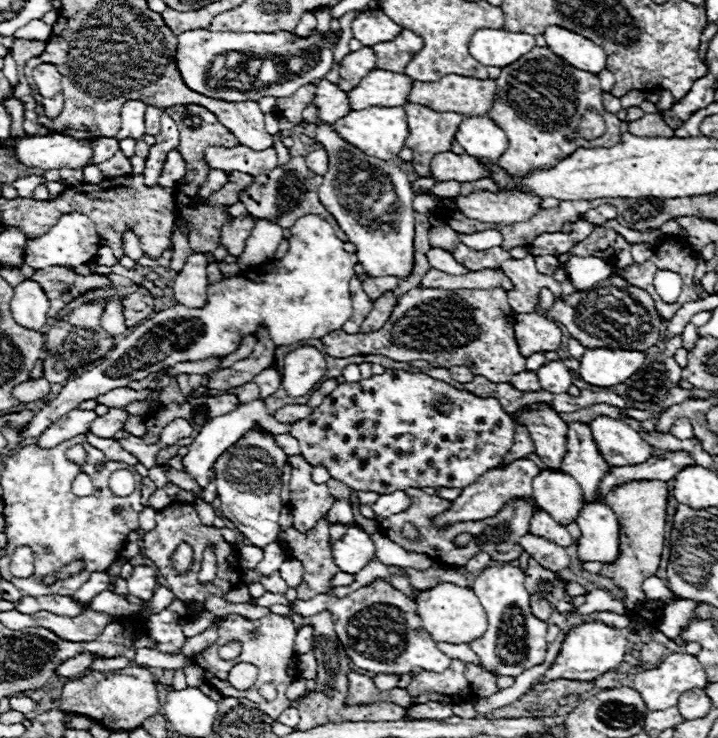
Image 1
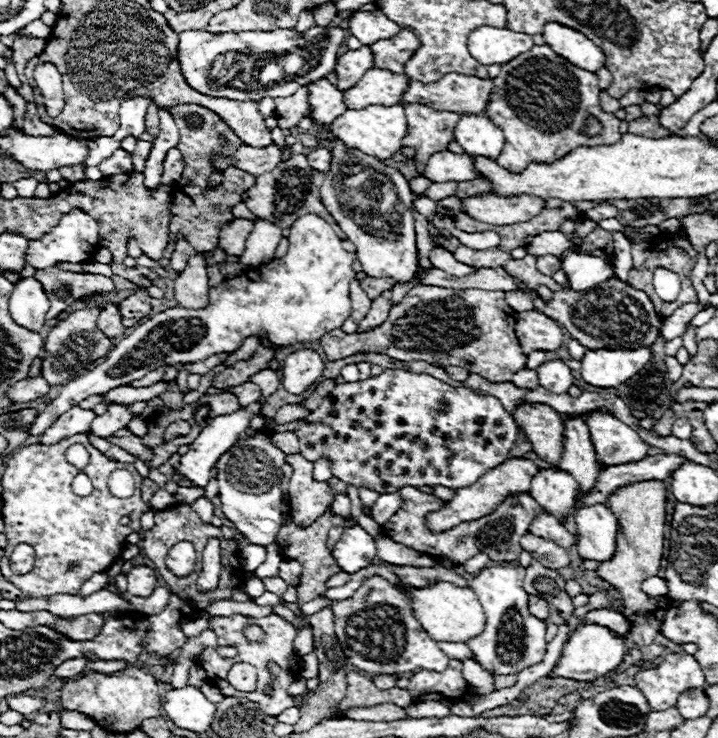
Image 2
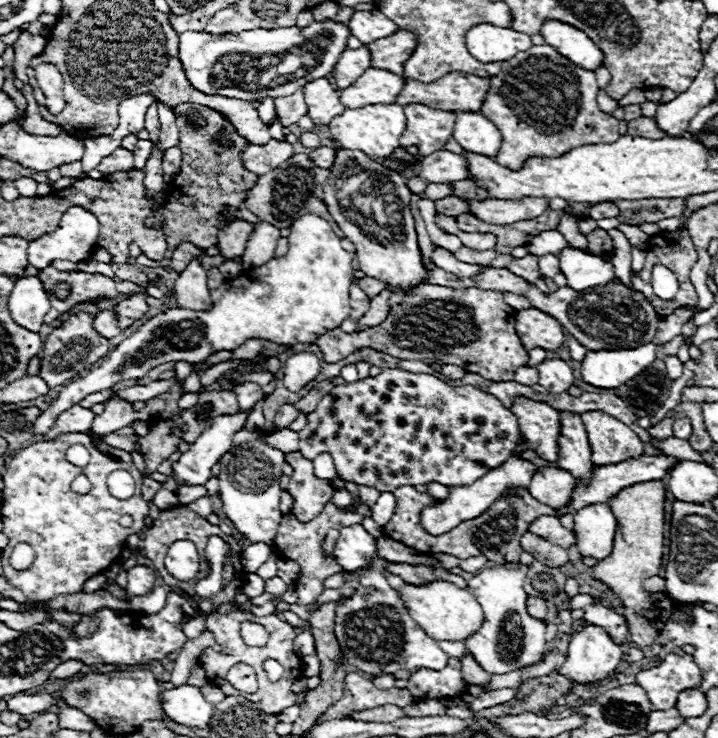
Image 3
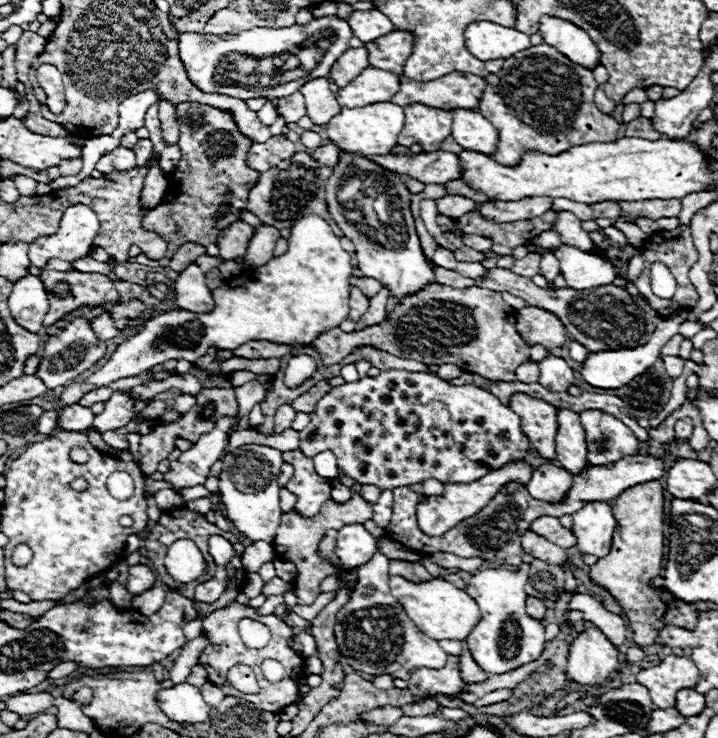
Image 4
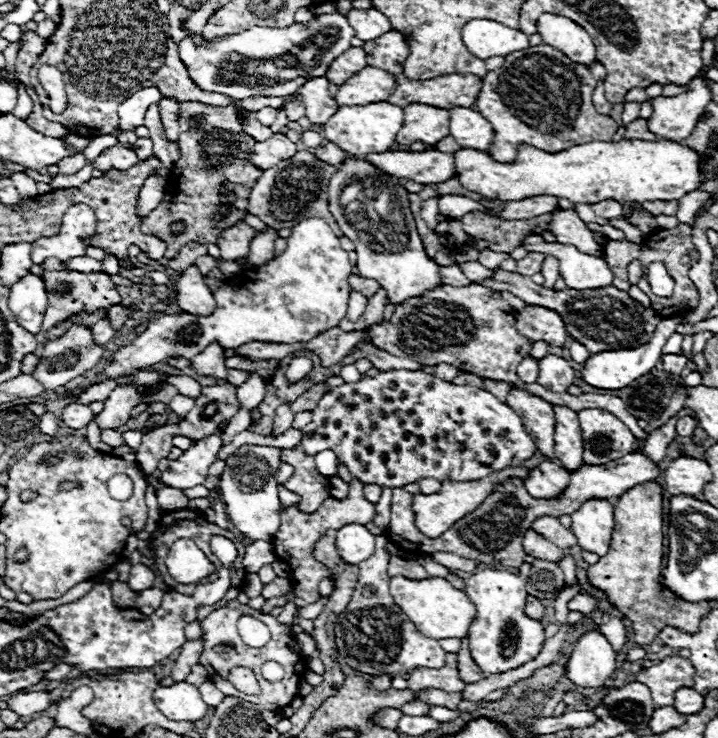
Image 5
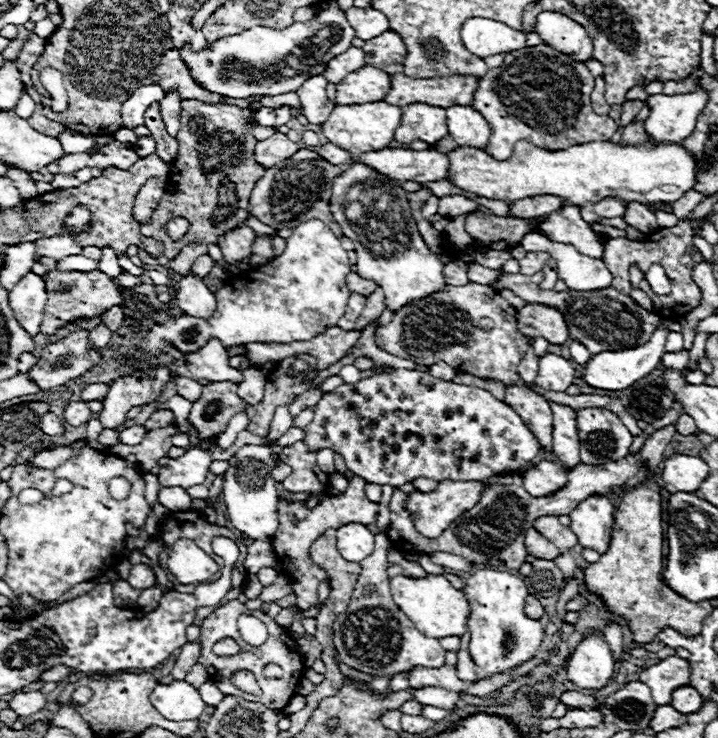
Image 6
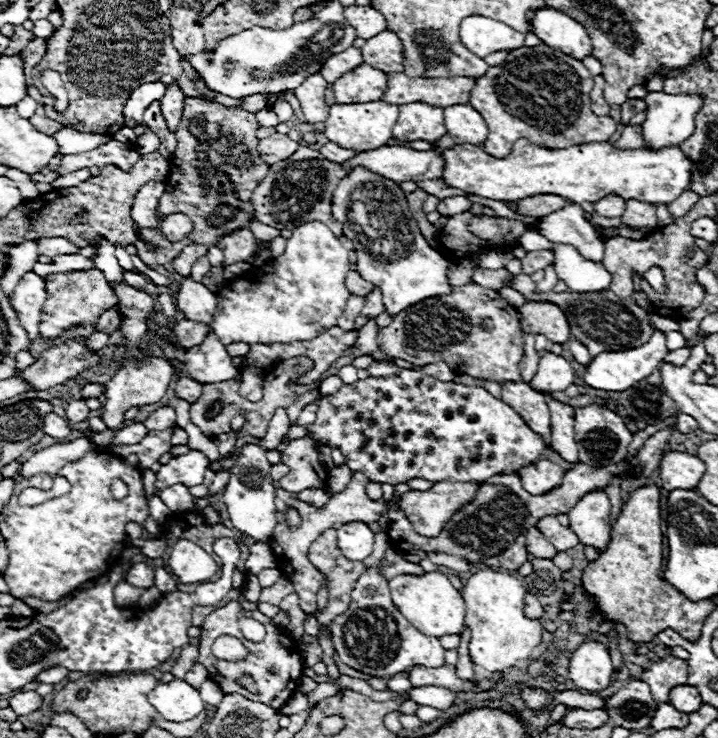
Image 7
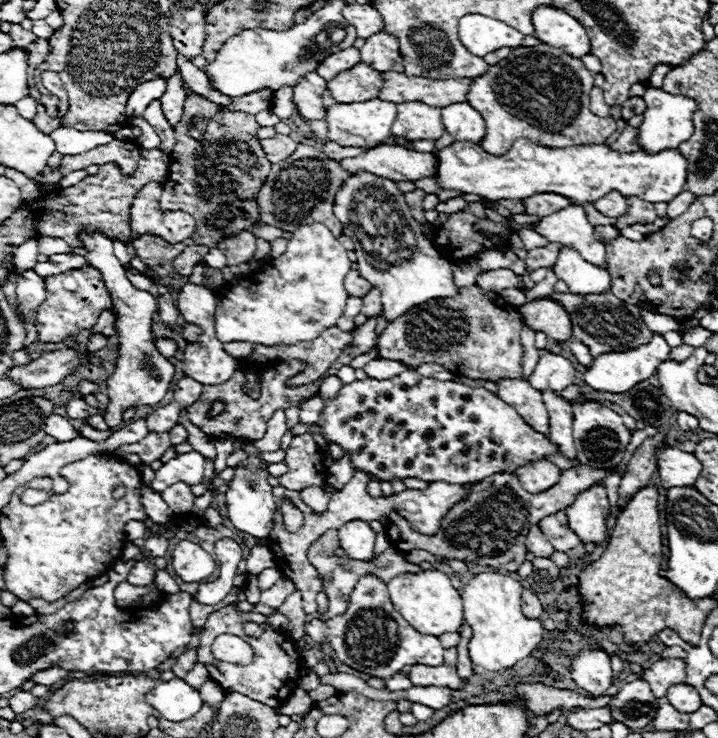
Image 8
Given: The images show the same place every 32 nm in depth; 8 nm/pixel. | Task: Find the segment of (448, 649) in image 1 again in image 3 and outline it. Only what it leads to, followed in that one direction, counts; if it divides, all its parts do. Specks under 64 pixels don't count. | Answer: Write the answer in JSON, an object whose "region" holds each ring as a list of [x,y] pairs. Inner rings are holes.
{"region":[[[442,642],[440,648],[442,648],[448,656],[454,656],[454,658],[458,658],[458,656],[462,656],[462,654],[466,652],[464,642]]]}

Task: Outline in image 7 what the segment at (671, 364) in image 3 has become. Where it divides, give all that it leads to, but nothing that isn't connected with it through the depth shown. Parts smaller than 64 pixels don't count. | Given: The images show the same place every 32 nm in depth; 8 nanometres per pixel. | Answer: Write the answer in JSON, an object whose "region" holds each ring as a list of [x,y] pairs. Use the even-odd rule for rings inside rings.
{"region":[[[682,346],[682,348],[678,348],[678,350],[672,350],[672,352],[668,352],[668,356],[666,356],[666,360],[664,362],[674,362],[674,364],[684,364],[686,360],[688,360],[688,356],[690,356],[690,346]]]}

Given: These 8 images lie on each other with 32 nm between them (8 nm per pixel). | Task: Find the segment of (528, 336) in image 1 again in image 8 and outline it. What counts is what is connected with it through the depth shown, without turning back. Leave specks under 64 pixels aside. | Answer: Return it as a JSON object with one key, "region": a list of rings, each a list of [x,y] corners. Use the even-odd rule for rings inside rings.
{"region":[[[538,300],[536,304],[524,304],[518,308],[526,326],[536,332],[544,332],[556,342],[566,342],[572,336],[572,320],[562,304],[556,300]]]}

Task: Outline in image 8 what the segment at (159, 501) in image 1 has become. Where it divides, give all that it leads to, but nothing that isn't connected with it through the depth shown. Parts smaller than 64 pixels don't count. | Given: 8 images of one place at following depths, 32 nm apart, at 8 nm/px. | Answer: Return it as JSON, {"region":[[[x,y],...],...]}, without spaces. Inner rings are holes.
{"region":[[[178,482],[178,484],[172,484],[170,488],[166,488],[162,492],[164,496],[164,502],[172,508],[174,514],[188,514],[192,510],[192,504],[194,504],[194,494],[192,494],[192,488],[184,482]]]}

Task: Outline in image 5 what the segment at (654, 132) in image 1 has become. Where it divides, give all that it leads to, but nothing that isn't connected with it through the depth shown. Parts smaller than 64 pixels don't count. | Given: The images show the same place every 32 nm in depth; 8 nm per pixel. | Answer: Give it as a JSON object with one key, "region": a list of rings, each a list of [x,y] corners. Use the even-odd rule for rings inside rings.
{"region":[[[638,118],[638,120],[634,120],[634,122],[630,122],[630,124],[626,126],[624,140],[656,140],[656,136],[654,136],[652,132],[648,132],[646,120]]]}

